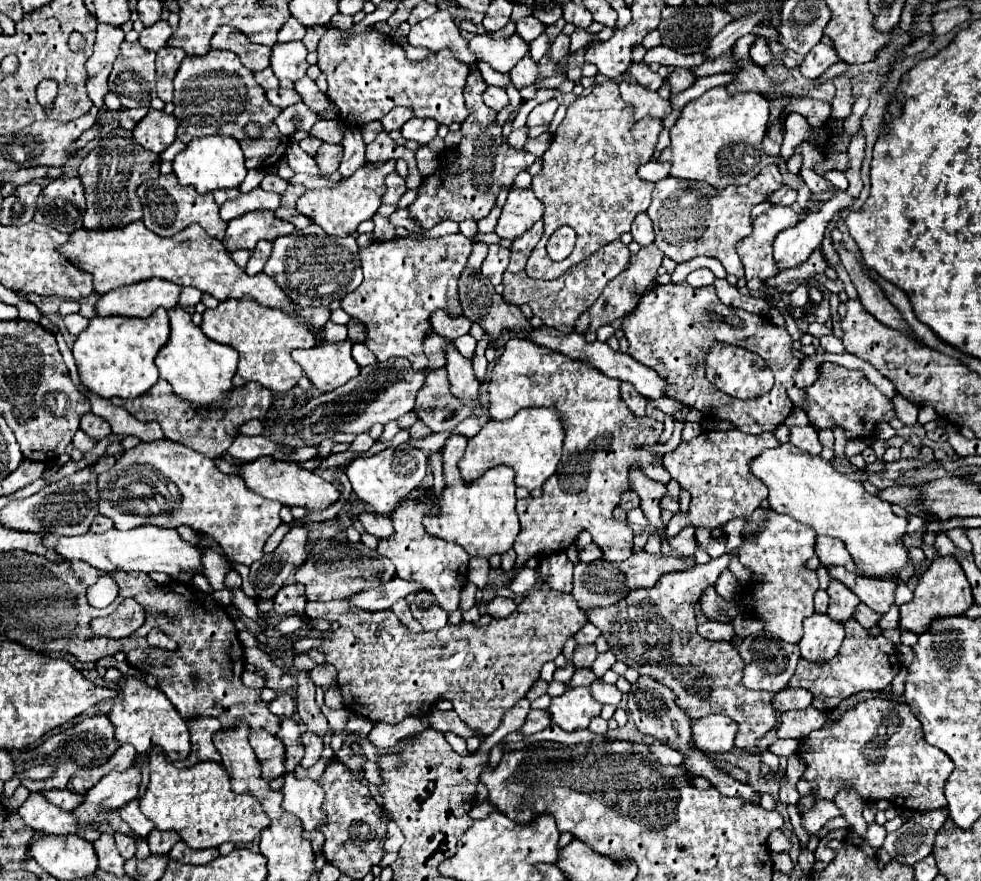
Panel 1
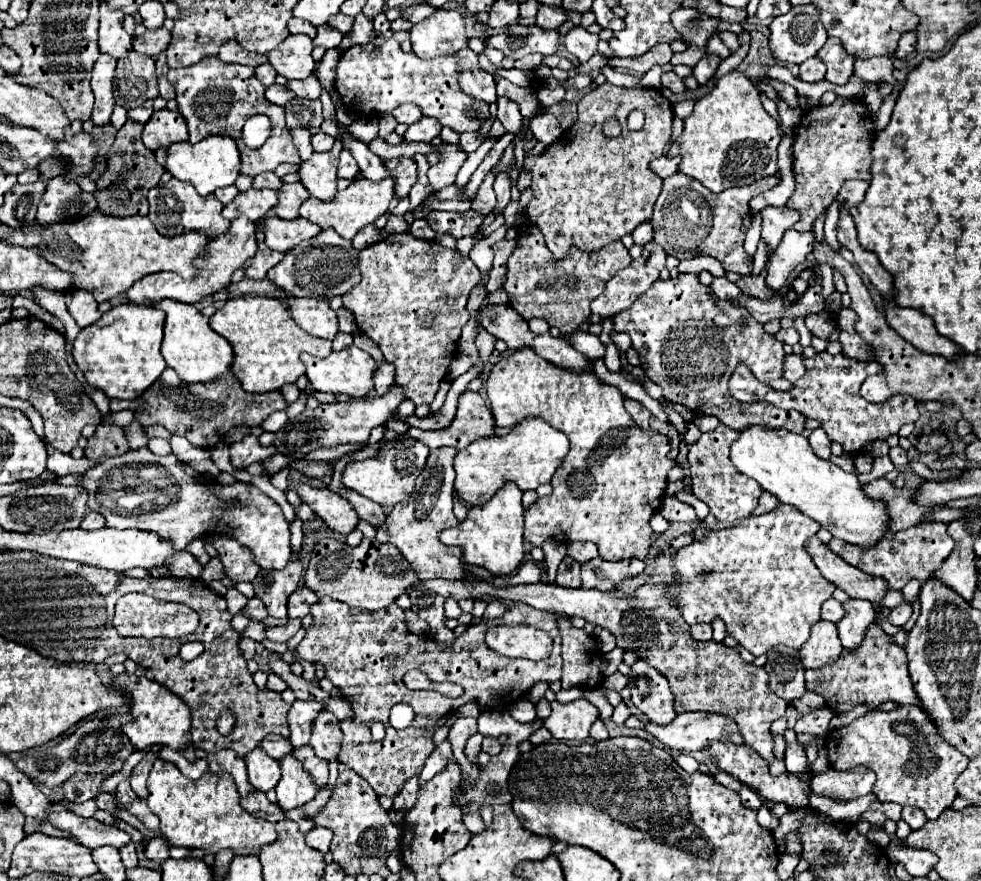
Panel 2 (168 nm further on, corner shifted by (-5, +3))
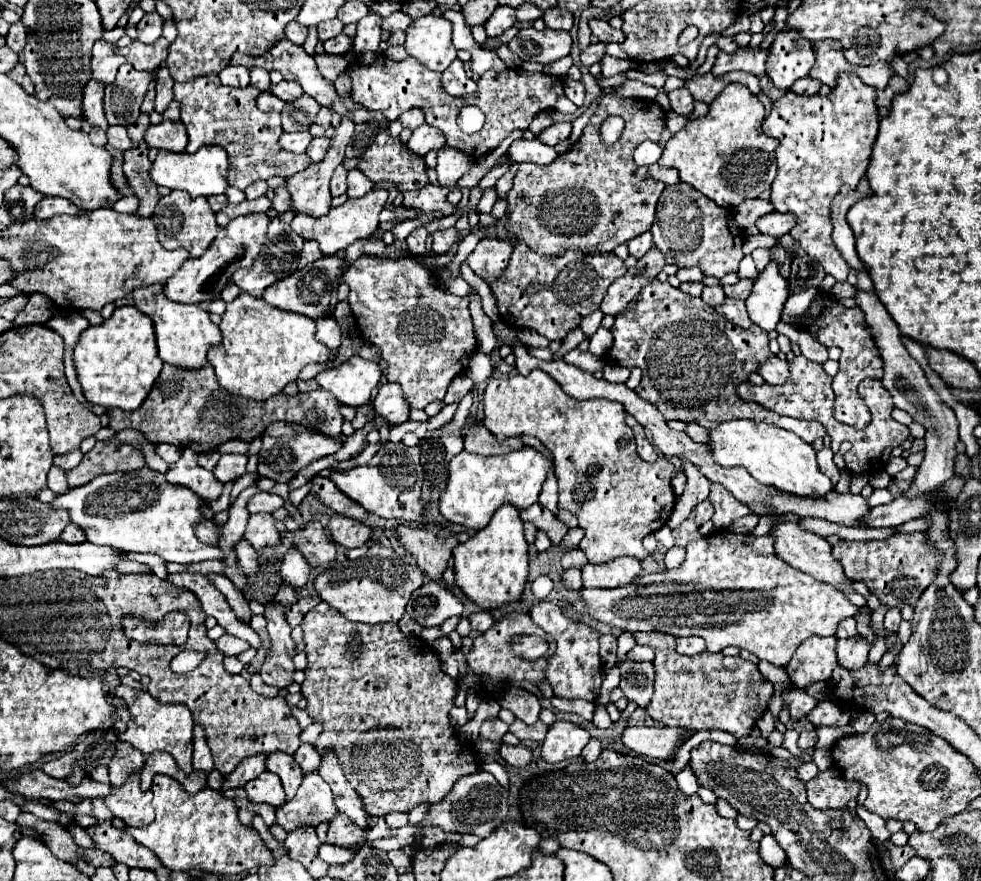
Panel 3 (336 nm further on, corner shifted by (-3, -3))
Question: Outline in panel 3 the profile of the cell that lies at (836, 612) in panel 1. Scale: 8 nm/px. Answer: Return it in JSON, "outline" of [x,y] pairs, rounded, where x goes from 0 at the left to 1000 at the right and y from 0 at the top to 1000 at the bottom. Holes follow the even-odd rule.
{"outline":[[[878,723],[870,725],[855,725],[853,728],[853,748],[855,755],[870,762],[878,759],[884,753],[884,741],[886,741],[886,728]]]}

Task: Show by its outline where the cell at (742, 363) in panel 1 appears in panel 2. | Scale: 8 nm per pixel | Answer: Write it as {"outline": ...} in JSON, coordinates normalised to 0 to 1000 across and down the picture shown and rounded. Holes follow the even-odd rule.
{"outline":[[[839,398],[827,407],[821,407],[821,419],[823,423],[817,428],[817,432],[808,435],[805,443],[792,444],[776,435],[766,421],[759,419],[759,414],[751,414],[749,423],[743,430],[743,446],[753,455],[782,455],[792,462],[810,464],[821,473],[833,476],[843,496],[857,503],[859,510],[867,514],[874,514],[876,510],[880,512],[884,503],[894,498],[900,501],[906,494],[912,494],[923,480],[933,480],[937,476],[935,455],[929,448],[912,448],[900,457],[886,457],[876,448],[876,439],[882,428],[900,421],[898,412],[894,410],[872,410]]]}

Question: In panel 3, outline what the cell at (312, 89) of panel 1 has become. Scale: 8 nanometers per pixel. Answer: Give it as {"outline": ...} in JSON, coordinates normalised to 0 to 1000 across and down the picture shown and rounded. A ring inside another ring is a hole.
{"outline":[[[288,90],[286,94],[282,94],[282,96],[274,96],[274,103],[276,103],[280,110],[288,112],[288,115],[299,115],[299,112],[303,112],[303,110],[309,108],[309,101],[307,101],[305,94],[291,92],[291,90]]]}

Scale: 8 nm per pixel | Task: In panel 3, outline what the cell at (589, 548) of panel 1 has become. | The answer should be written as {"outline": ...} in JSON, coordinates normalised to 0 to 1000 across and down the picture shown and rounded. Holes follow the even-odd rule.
{"outline":[[[582,623],[582,625],[576,625],[574,632],[572,632],[572,644],[574,646],[582,646],[582,644],[594,644],[598,639],[596,635],[596,628],[592,623]]]}

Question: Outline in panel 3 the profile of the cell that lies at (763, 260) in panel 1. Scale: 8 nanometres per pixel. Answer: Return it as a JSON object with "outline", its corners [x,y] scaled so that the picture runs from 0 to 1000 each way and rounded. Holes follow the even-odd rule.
{"outline":[[[782,242],[776,249],[772,249],[772,260],[780,267],[788,267],[788,269],[798,269],[800,264],[804,264],[810,255],[810,244],[806,242]]]}

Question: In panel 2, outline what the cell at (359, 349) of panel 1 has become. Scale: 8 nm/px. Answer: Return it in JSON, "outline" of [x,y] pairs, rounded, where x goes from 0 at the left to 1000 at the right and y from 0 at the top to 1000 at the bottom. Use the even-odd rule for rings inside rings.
{"outline":[[[390,410],[384,414],[380,423],[380,435],[382,435],[382,446],[390,448],[397,444],[397,439],[403,435],[403,417],[397,410]]]}

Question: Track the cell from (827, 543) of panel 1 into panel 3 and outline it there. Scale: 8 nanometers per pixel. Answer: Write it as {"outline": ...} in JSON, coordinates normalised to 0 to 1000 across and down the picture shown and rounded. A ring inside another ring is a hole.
{"outline":[[[914,605],[900,614],[857,614],[849,621],[849,632],[859,641],[867,659],[882,662],[902,689],[920,691],[920,687],[933,689],[935,680],[953,657],[959,635],[949,623],[941,605]]]}

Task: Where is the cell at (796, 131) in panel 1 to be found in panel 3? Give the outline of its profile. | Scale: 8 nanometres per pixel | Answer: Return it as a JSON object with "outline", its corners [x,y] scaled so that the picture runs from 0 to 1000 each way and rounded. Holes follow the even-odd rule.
{"outline":[[[766,51],[753,53],[745,62],[733,60],[725,83],[729,87],[735,87],[743,81],[761,81],[761,83],[768,83],[768,85],[776,85],[776,83],[780,83],[782,60],[784,60],[784,53],[766,53]]]}

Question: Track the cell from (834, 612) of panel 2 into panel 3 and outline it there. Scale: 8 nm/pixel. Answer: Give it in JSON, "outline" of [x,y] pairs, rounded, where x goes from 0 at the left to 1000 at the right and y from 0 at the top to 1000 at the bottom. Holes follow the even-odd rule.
{"outline":[[[861,703],[861,707],[857,705],[855,716],[853,716],[853,723],[876,723],[876,716],[874,716],[874,709],[872,709],[872,703]]]}

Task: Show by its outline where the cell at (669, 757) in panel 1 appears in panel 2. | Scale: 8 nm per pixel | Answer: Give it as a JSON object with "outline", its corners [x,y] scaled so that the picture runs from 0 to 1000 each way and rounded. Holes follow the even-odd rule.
{"outline":[[[694,855],[694,857],[690,857],[688,859],[688,864],[692,866],[692,871],[696,871],[700,877],[708,877],[708,875],[713,874],[713,866],[704,859],[704,857],[698,857],[698,855]]]}

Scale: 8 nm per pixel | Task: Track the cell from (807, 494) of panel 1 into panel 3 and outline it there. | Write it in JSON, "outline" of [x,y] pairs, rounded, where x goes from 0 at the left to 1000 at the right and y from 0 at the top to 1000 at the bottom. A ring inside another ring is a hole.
{"outline":[[[764,476],[739,478],[729,487],[721,489],[721,507],[729,521],[729,526],[737,530],[759,530],[772,546],[780,551],[788,551],[796,557],[810,560],[817,564],[839,564],[847,557],[847,546],[835,535],[831,523],[831,512],[825,503],[819,503],[806,489],[800,489],[792,482],[772,480]]]}

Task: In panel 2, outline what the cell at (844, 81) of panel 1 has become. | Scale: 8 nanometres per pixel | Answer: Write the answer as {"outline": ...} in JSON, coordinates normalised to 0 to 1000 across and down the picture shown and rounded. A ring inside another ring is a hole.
{"outline":[[[845,42],[843,49],[835,56],[833,65],[843,74],[841,90],[847,94],[863,94],[870,85],[870,69],[872,65],[863,62],[857,47],[851,42]]]}

